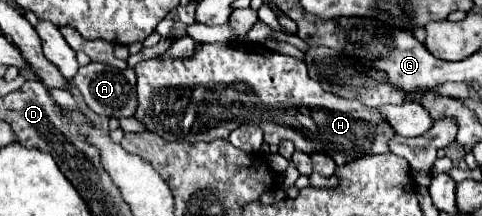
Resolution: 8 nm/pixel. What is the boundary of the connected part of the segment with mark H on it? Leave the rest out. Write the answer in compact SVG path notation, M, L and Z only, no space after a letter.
M200 43L194 55L184 59L146 59L136 67L138 75L138 107L134 117L146 127L146 131L160 135L166 141L198 143L228 139L228 135L242 123L254 123L262 127L266 143L292 141L298 151L326 153L336 165L344 165L362 155L378 155L388 151L388 141L394 137L394 129L380 117L376 109L326 93L320 85L308 77L306 65L290 55L272 53L264 45L256 43Z

